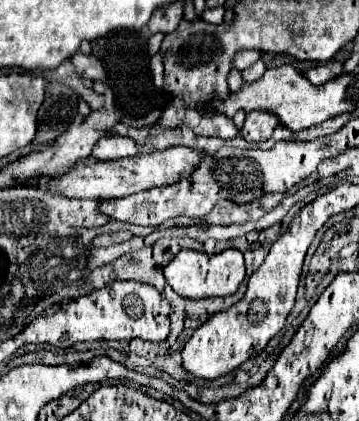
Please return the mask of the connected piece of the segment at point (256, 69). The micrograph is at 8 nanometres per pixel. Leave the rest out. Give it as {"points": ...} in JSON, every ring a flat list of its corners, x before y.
{"points":[[258,60,258,62,256,62,256,64,252,64,250,68,242,70,242,78,244,78,244,82,256,82,256,80,264,74,264,70,266,70,264,62,262,62,262,60]]}

